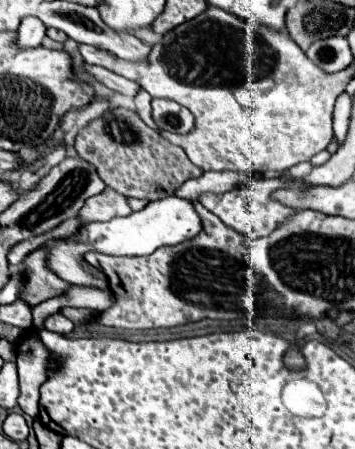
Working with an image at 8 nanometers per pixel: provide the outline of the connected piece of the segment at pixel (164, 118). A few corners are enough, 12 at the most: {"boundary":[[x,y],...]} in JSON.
{"boundary":[[153,100],[153,120],[167,132],[189,134],[193,114],[173,100]]}

